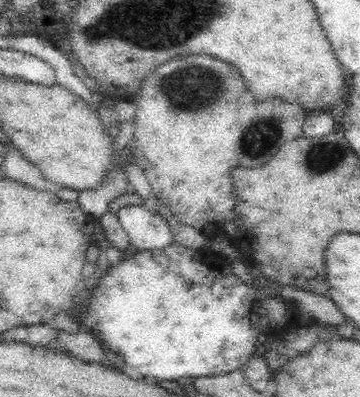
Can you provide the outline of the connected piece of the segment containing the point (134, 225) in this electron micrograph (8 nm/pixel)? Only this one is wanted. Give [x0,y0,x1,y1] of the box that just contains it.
[117,206,178,251]

